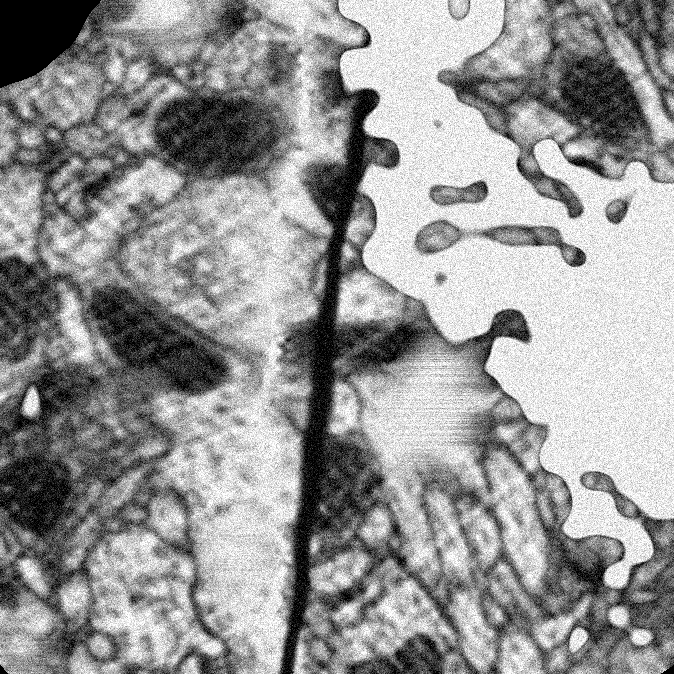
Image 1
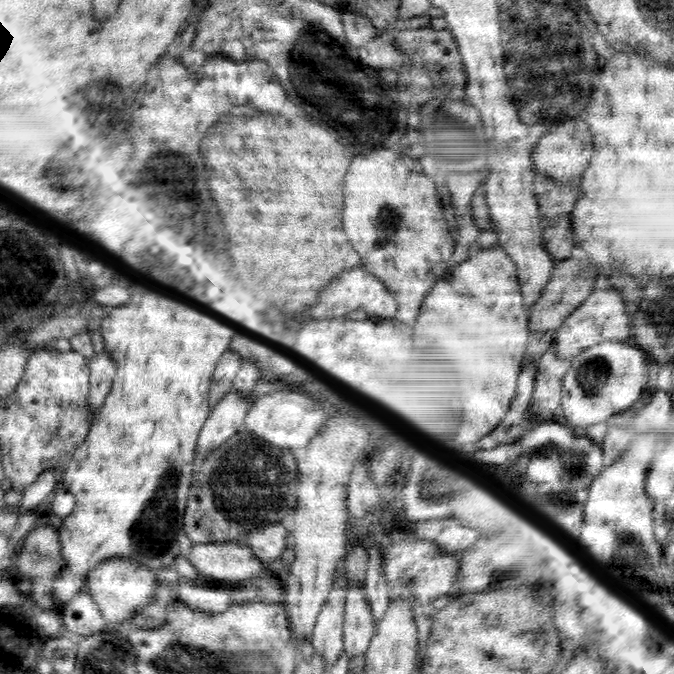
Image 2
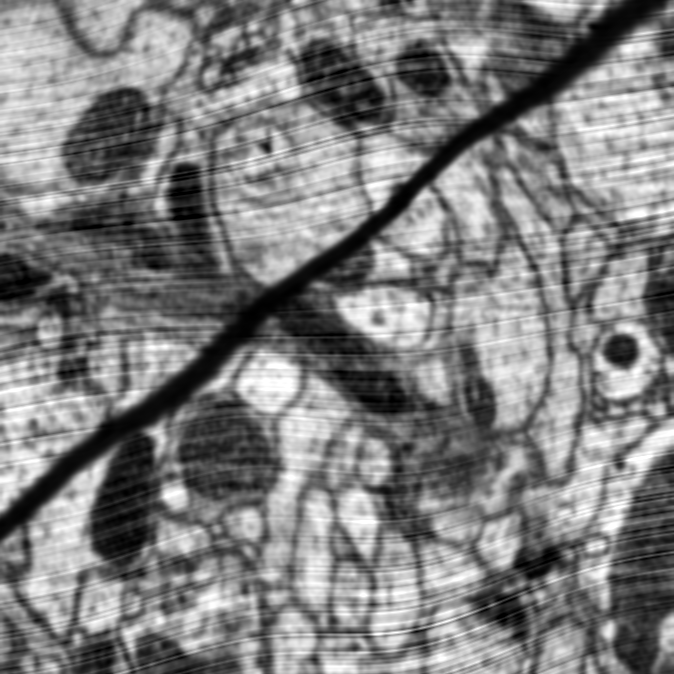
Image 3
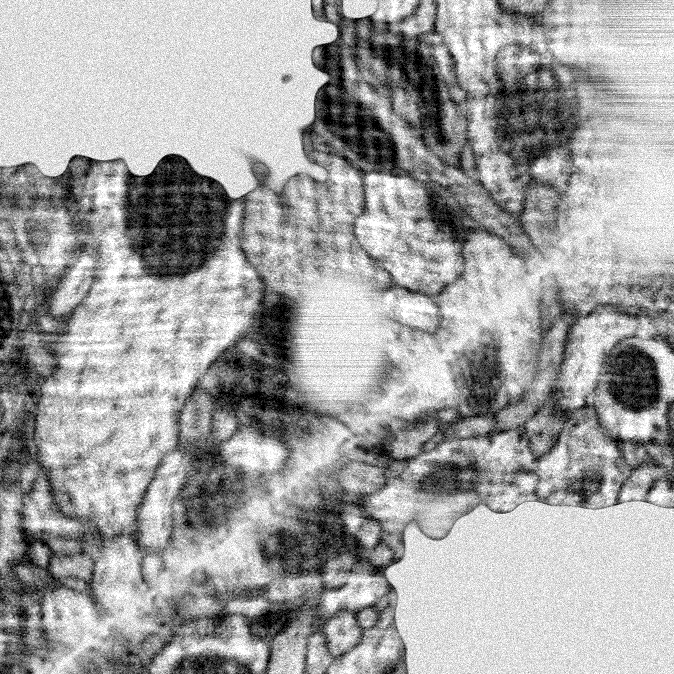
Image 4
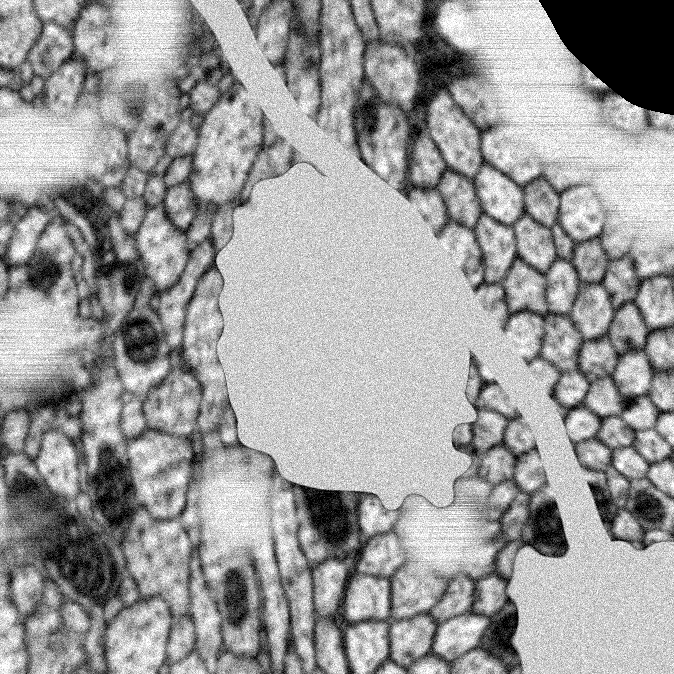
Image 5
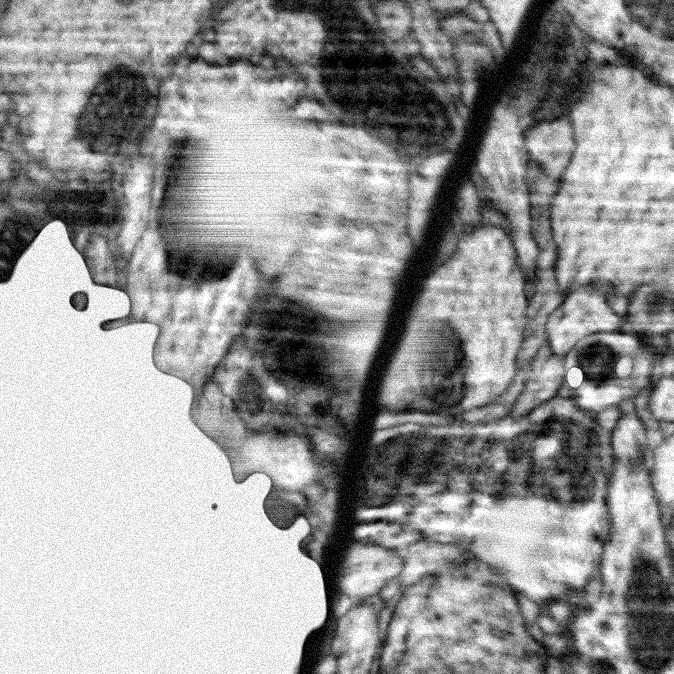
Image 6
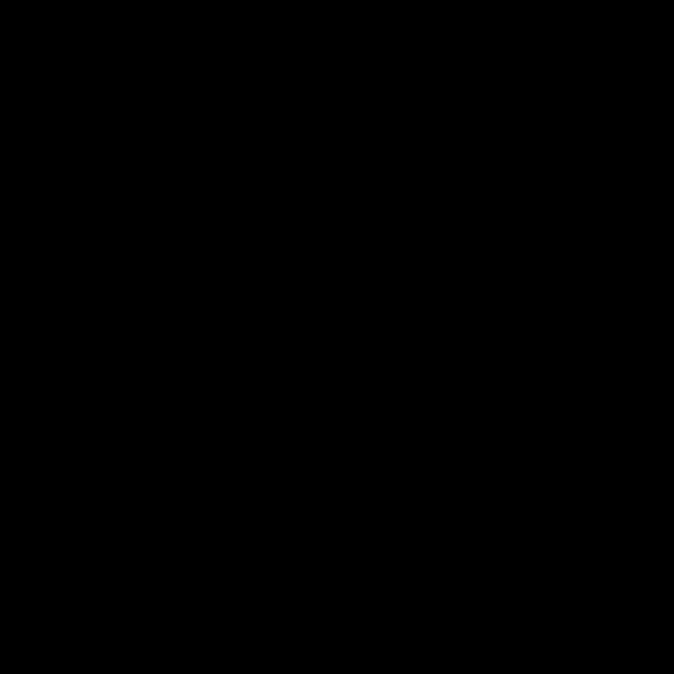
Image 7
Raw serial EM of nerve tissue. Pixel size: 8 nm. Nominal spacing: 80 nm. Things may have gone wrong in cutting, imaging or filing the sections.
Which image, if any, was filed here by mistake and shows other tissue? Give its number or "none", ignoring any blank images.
5

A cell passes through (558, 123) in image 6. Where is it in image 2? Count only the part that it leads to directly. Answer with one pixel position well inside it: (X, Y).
(565, 151)

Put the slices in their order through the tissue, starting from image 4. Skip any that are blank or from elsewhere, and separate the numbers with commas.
4, 6, 2, 1, 3

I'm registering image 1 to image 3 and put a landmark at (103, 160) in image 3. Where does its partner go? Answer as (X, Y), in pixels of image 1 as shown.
(24, 333)

